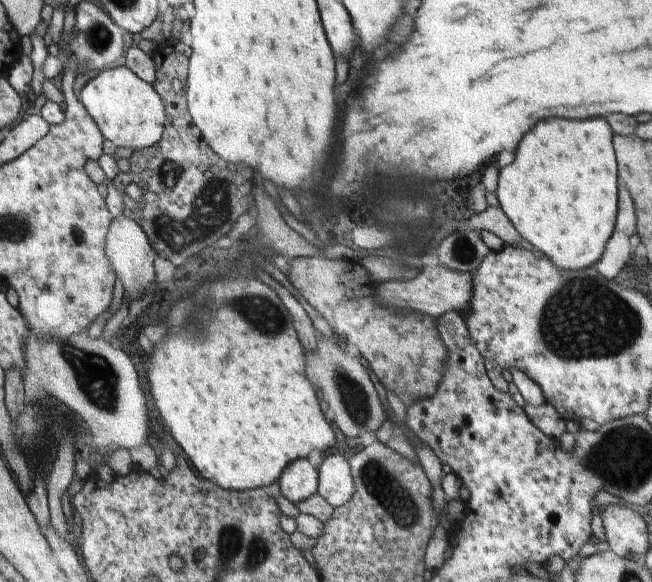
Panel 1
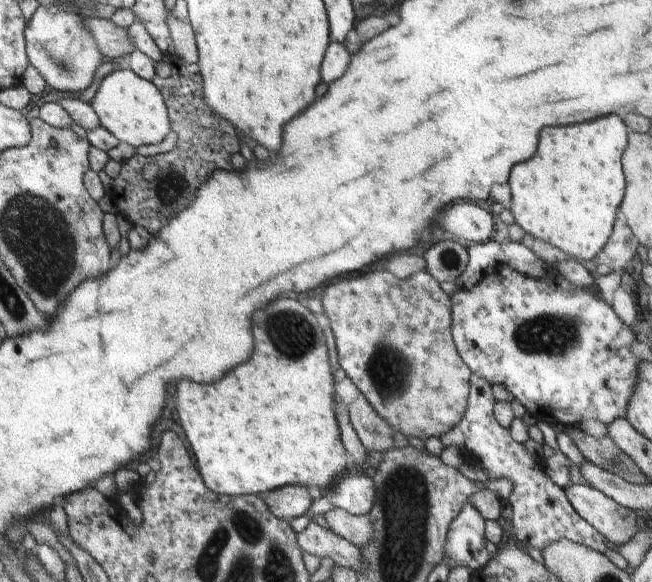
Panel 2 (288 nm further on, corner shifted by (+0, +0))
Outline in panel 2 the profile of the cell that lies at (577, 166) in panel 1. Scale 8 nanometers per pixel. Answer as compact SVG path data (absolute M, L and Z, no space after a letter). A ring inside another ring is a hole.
M601 116L583 124L543 128L531 160L509 172L511 214L525 234L543 240L575 260L591 260L613 232L615 214L625 196L621 156L629 128L617 116Z

